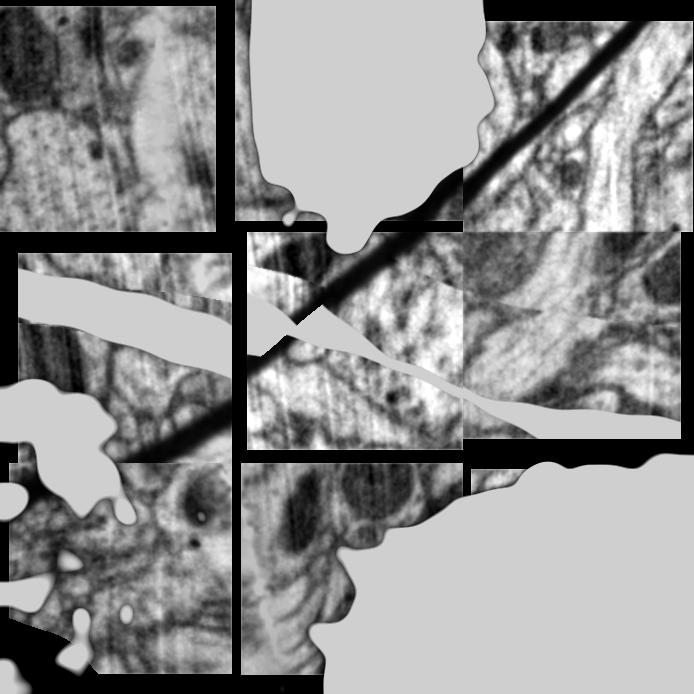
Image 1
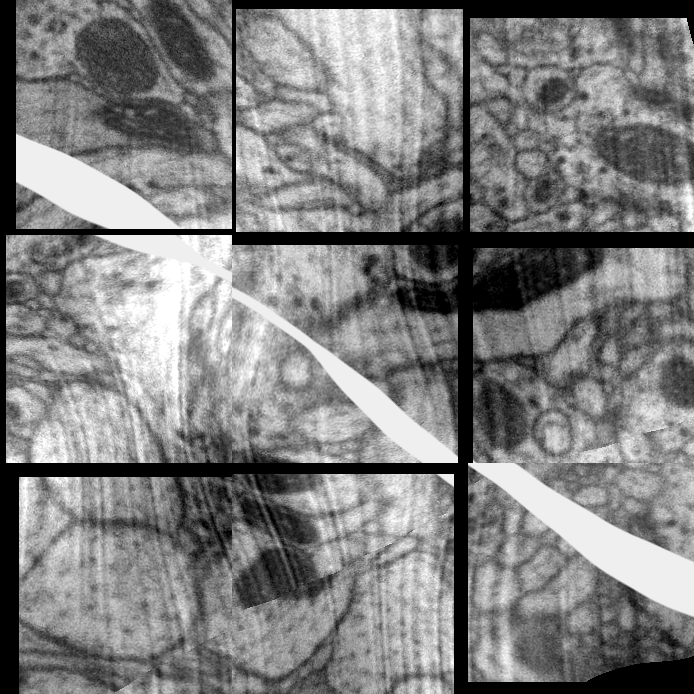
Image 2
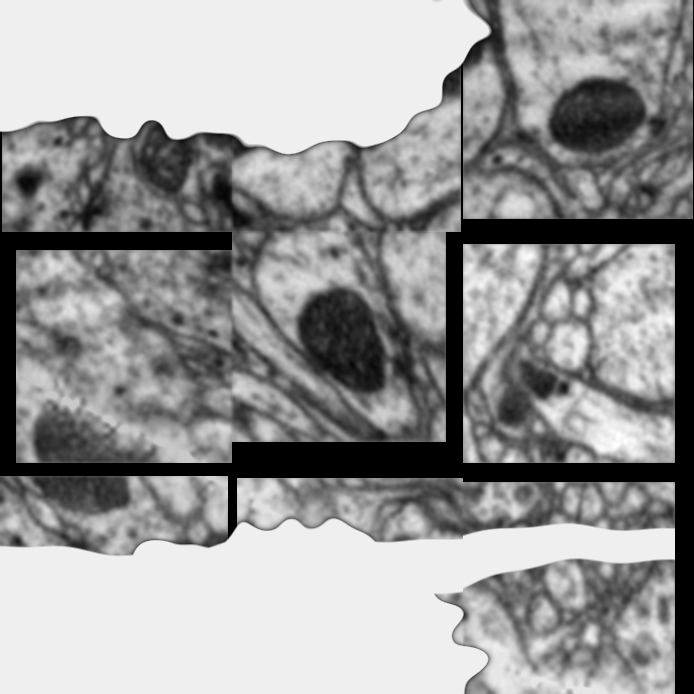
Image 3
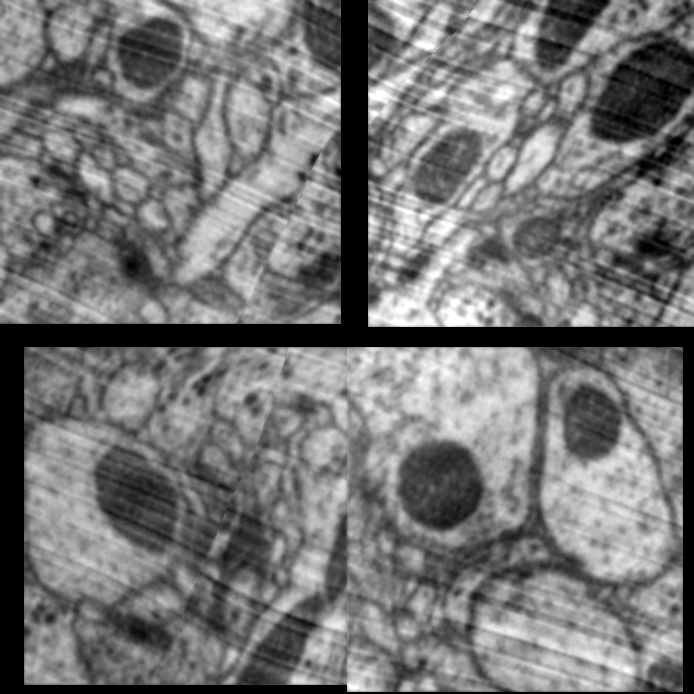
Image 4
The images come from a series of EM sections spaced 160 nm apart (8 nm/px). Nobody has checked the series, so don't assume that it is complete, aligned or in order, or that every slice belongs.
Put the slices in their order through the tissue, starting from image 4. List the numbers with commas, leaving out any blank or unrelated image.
4, 3, 1, 2

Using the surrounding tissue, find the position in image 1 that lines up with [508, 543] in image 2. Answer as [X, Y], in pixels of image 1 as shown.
[154, 389]

